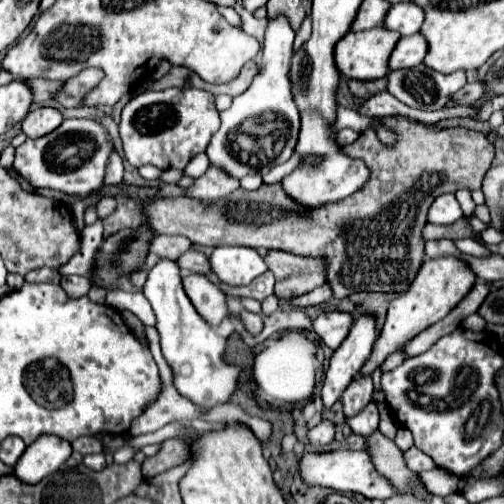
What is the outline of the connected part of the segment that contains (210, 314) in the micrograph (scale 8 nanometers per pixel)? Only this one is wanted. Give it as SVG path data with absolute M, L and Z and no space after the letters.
M191 273L183 277L183 287L185 293L189 295L191 303L199 311L199 315L209 323L209 325L219 325L225 315L227 315L227 303L225 303L225 293L213 285L207 277Z

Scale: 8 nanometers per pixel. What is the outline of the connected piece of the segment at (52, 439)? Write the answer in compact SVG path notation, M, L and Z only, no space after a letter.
M41 435L33 445L25 449L13 467L15 475L23 483L39 483L43 477L59 471L71 457L71 443L55 435Z

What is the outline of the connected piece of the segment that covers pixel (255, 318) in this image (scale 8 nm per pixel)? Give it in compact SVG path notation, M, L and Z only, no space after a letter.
M241 309L237 315L239 315L241 323L245 325L245 329L247 329L251 335L259 335L259 333L261 333L261 327L263 327L263 315L251 313L251 311L247 311L247 309Z

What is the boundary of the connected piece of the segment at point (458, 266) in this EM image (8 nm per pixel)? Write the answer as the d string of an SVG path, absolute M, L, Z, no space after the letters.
M453 257L425 259L421 265L421 271L413 279L409 291L391 301L385 325L381 329L381 337L375 341L373 353L367 359L367 363L363 365L361 373L363 375L373 373L385 361L385 357L389 353L397 351L399 347L403 347L403 343L411 341L417 333L421 333L429 325L437 323L439 319L443 319L473 289L475 281L477 281L477 277L473 275L473 271L469 271L469 267L465 267L465 263L461 263L461 259L453 259Z

